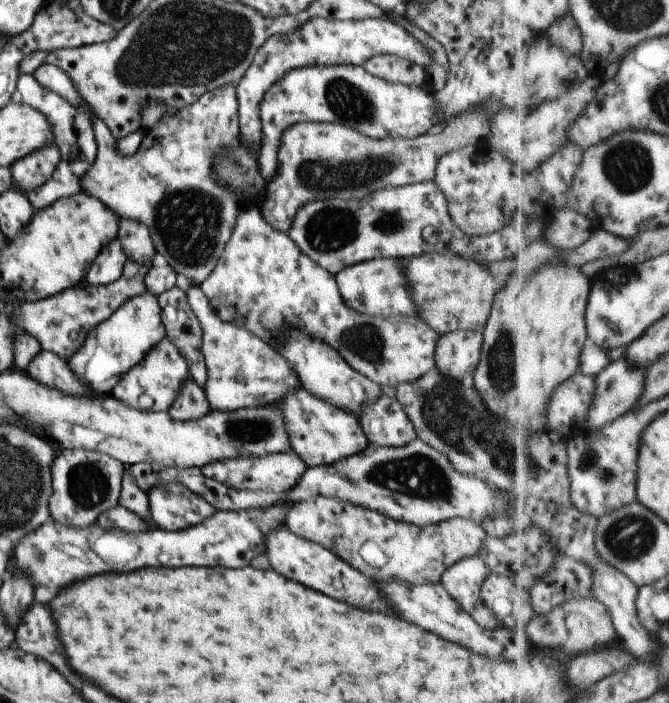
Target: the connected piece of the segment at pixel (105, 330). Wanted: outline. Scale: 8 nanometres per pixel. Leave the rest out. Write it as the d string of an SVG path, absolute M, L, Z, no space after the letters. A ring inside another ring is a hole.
M146 291L126 300L108 320L92 328L82 346L70 356L68 368L94 390L94 395L110 395L122 375L140 364L164 336L167 332L162 324L158 298Z

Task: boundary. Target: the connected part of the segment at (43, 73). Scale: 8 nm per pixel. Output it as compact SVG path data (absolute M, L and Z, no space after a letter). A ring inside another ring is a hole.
M41 64L33 72L33 75L35 82L40 84L42 88L65 97L74 108L78 108L82 104L72 78L64 70L60 70L58 66L54 66L54 64Z

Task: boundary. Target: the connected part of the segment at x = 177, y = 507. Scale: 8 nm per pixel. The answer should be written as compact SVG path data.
M162 484L147 492L150 514L157 528L167 531L186 530L198 526L216 510L204 498L190 492L182 484Z

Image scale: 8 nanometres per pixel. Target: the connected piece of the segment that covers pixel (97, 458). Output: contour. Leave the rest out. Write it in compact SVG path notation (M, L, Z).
M57 449L50 468L52 494L48 500L51 518L69 527L87 527L96 523L102 512L119 504L125 466L116 458L98 451Z

